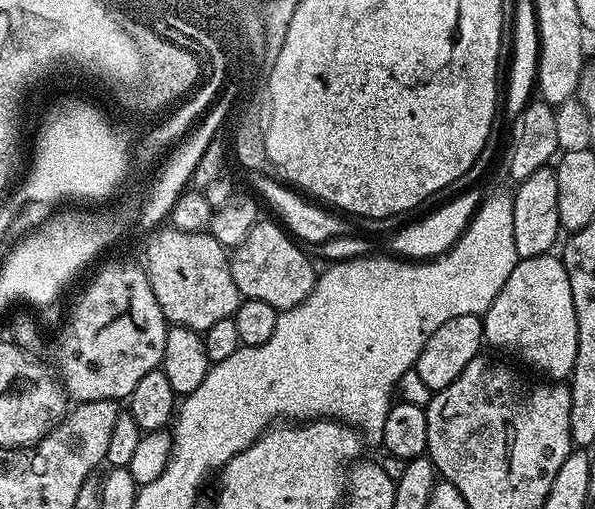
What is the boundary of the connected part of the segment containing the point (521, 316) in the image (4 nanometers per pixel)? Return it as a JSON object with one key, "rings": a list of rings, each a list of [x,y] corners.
{"rings":[[[543,253],[537,257],[519,258],[514,271],[510,271],[510,279],[506,279],[506,283],[502,283],[502,291],[498,291],[494,303],[490,303],[488,310],[482,314],[482,320],[484,322],[484,339],[489,346],[493,345],[494,348],[501,349],[504,353],[513,353],[518,360],[525,361],[528,365],[533,365],[540,373],[545,373],[548,376],[545,378],[571,378],[574,359],[578,355],[578,319],[574,315],[574,295],[570,295],[570,275],[566,275],[566,267],[559,256],[553,255],[552,253]]]}

